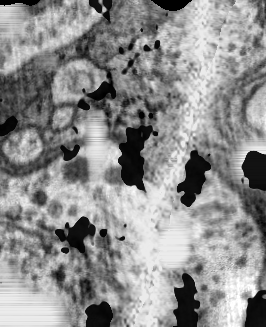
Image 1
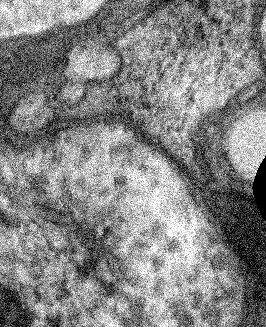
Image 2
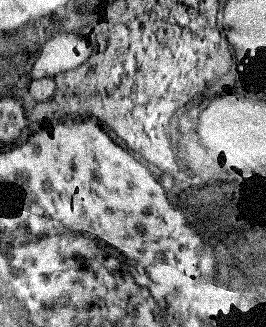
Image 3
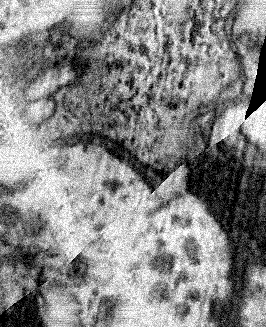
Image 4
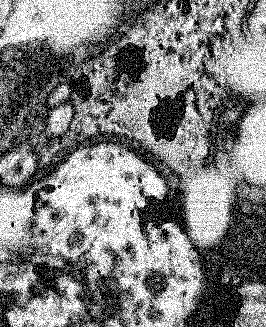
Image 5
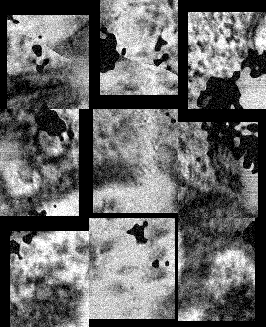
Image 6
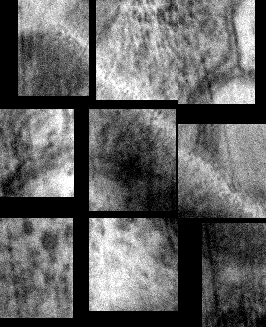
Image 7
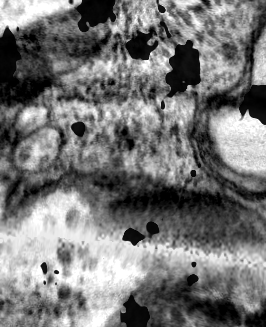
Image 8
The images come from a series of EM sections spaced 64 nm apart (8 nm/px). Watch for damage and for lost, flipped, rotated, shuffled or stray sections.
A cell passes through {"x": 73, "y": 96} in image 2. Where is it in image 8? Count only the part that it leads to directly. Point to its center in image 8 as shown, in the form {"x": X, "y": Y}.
{"x": 35, "y": 152}

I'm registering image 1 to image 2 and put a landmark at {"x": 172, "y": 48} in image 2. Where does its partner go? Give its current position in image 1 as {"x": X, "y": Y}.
{"x": 163, "y": 80}

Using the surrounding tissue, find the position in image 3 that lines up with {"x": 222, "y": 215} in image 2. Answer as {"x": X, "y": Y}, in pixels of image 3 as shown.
{"x": 207, "y": 205}

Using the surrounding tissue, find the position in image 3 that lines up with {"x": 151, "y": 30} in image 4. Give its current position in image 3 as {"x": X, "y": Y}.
{"x": 151, "y": 10}

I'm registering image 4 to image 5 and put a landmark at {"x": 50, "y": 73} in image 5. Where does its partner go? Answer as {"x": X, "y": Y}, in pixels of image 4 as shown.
{"x": 27, "y": 73}

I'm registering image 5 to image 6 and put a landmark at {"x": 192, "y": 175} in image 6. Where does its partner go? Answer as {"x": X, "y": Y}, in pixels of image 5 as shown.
{"x": 178, "y": 167}

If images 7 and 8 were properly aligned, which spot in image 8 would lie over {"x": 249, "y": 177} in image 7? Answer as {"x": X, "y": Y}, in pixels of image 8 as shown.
{"x": 244, "y": 166}

